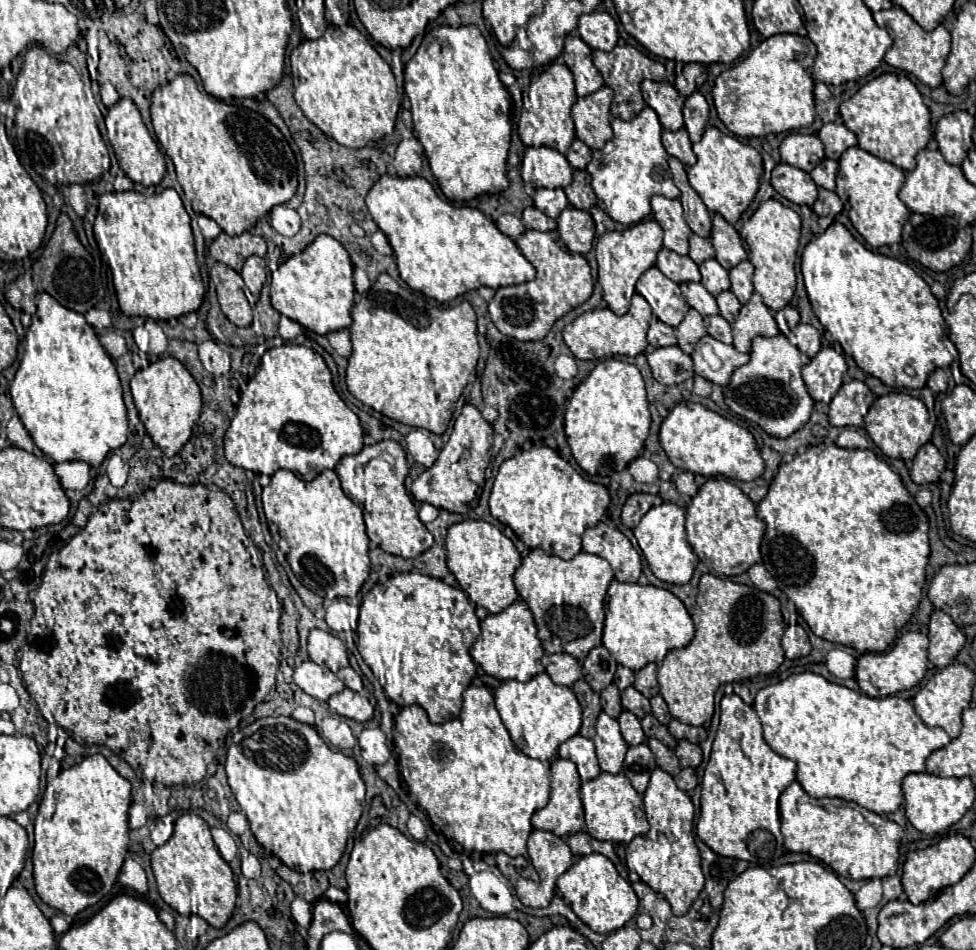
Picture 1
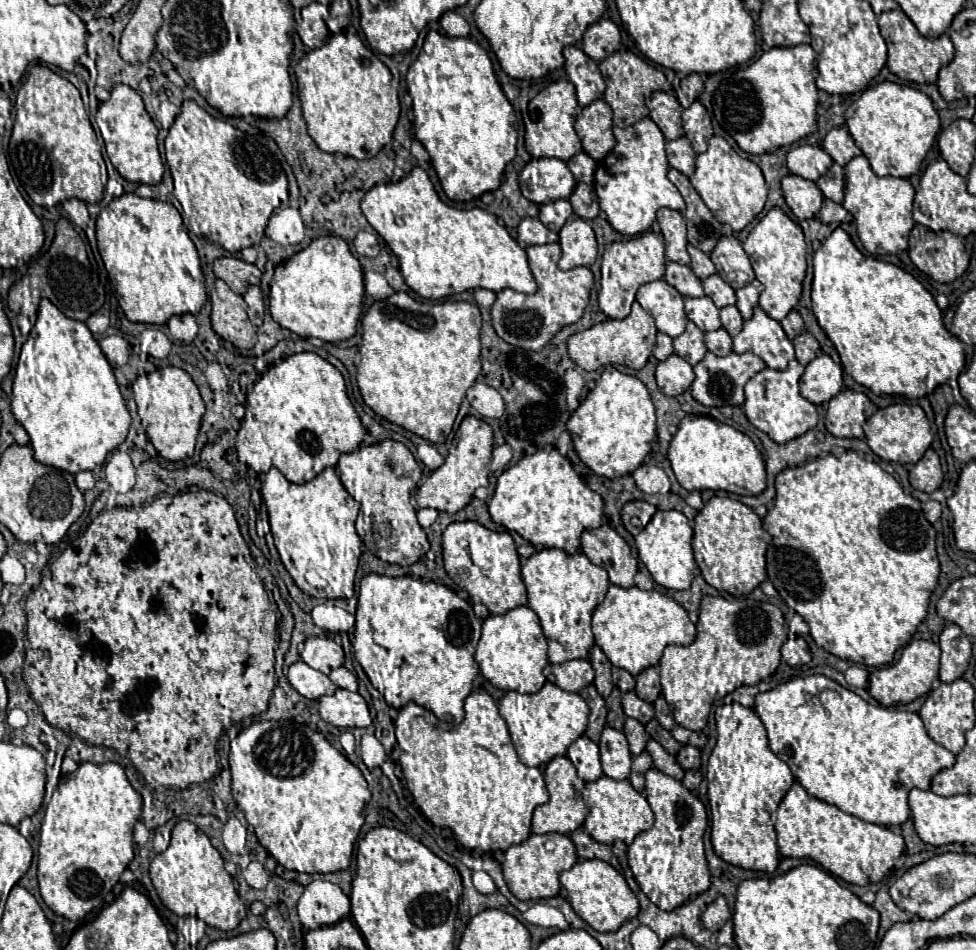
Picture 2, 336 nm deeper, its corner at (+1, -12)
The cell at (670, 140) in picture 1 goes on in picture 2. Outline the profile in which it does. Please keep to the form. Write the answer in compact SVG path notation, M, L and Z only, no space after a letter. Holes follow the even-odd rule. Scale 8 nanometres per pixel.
M686 136L670 140L666 144L666 152L668 152L668 162L672 168L680 170L686 176L694 174L694 160L696 160L696 152L690 146L690 140Z

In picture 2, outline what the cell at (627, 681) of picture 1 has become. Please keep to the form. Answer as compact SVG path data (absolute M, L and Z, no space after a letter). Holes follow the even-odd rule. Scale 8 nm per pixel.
M614 668L612 670L612 682L614 682L614 686L620 688L620 692L634 690L634 678L632 678L632 674L628 674L622 668Z

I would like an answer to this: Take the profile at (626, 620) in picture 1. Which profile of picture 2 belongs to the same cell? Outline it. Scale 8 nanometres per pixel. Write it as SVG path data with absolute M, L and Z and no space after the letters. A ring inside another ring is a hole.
M610 584L604 602L600 602L592 614L592 632L608 660L628 670L632 676L638 676L644 668L656 666L666 646L686 646L696 638L696 626L688 618L688 612L670 596L658 590L640 590L638 586L620 588L614 584Z

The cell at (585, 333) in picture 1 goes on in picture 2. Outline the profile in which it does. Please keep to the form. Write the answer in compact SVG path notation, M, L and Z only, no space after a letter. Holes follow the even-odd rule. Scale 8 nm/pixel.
M634 302L632 312L624 320L606 320L584 332L572 334L568 338L568 354L582 370L588 370L588 372L608 364L612 366L622 364L632 370L640 370L652 354L654 336L656 336L654 318L638 302Z

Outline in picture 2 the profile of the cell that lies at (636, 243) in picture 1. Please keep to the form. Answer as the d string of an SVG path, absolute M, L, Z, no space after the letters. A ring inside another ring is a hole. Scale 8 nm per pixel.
M644 232L630 240L620 240L606 246L602 256L602 282L598 292L599 309L608 318L626 318L630 314L630 306L634 302L636 290L664 276L666 258L664 258L664 236L660 232Z

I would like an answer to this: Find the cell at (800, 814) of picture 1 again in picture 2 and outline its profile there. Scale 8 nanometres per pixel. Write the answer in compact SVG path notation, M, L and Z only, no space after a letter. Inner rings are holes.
M800 782L792 784L772 814L772 821L782 856L812 858L830 874L856 886L880 882L894 868L896 858L904 852L902 836L894 834L886 826L864 822L828 802L810 796Z

